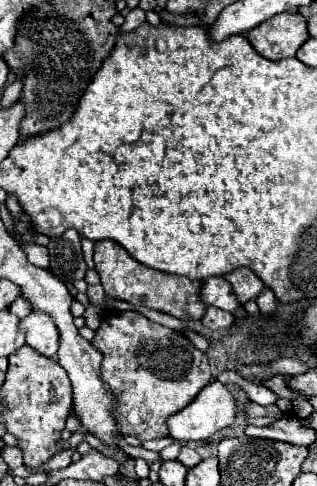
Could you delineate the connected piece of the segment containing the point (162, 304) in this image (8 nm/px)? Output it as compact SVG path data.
M97 241L93 261L97 273L101 275L101 285L107 297L121 299L131 305L145 305L161 313L169 313L177 319L201 319L207 309L207 305L201 305L201 297L197 297L197 293L201 293L201 281L191 281L189 277L145 267L115 241Z

